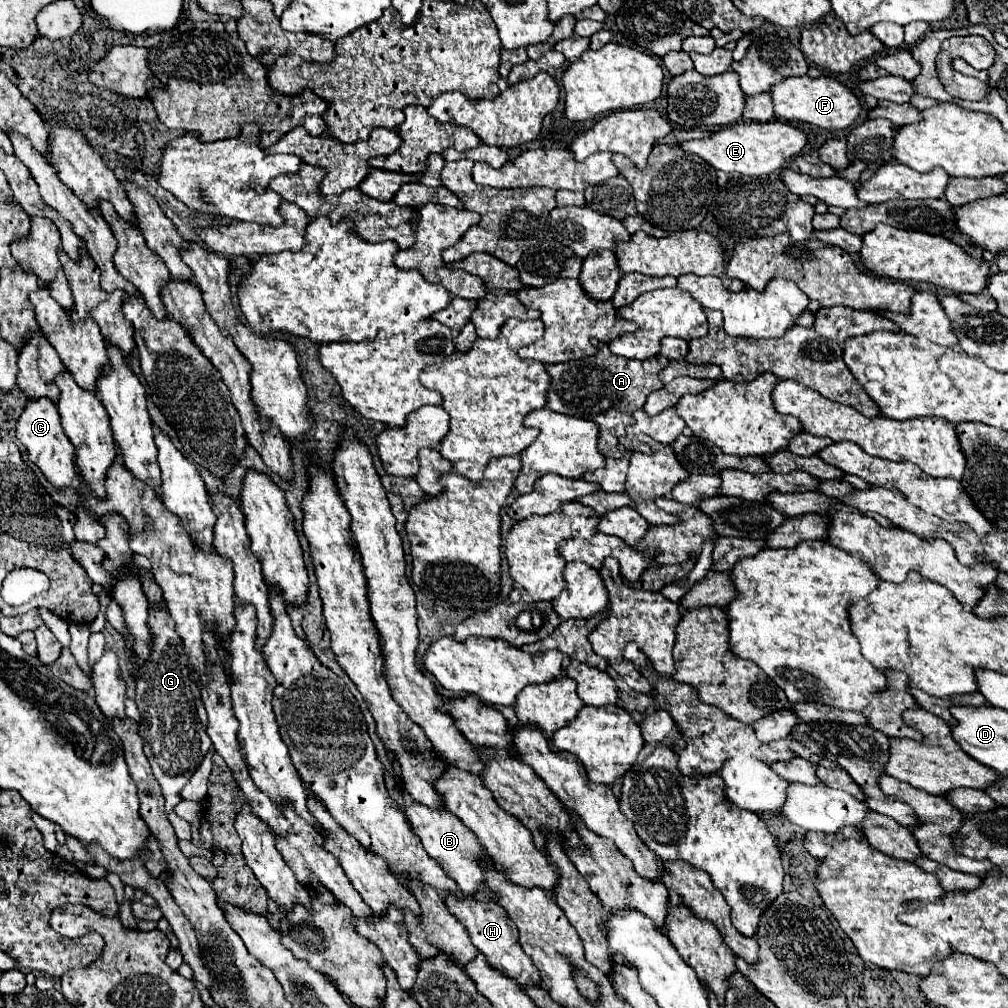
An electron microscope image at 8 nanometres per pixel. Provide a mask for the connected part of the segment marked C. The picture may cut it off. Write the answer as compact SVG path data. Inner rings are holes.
M27 400L27 406L17 420L17 438L27 448L29 460L41 468L53 486L67 488L79 484L75 470L75 450L71 448L71 442L61 428L61 416L51 400Z

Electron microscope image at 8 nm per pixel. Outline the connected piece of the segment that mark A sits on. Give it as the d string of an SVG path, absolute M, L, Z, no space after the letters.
M597 344L599 354L575 362L563 362L563 364L549 364L547 370L551 374L551 386L549 386L549 408L567 414L577 416L585 420L593 420L599 424L599 452L611 458L619 458L619 436L625 436L627 420L631 420L631 414L639 408L643 408L647 396L665 384L659 380L659 372L667 368L669 360L665 356L655 356L649 360L633 360L615 356L607 344Z

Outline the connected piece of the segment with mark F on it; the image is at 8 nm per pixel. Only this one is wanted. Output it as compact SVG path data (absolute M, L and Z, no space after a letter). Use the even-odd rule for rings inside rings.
M799 76L799 78L787 78L781 80L771 88L771 96L775 100L775 116L787 122L807 122L813 126L819 126L823 130L841 130L857 122L857 118L863 112L861 98L841 84L839 80L831 76L819 76L819 78L809 78L809 76Z

